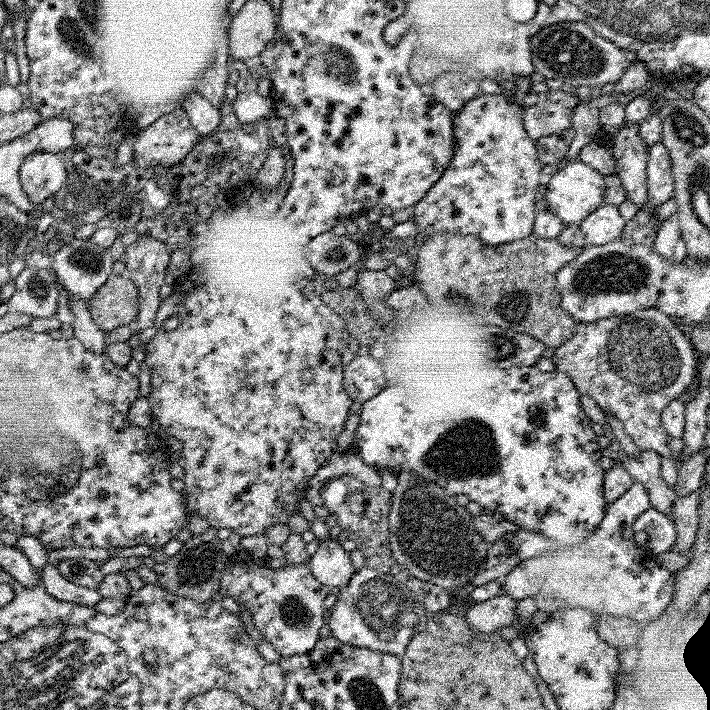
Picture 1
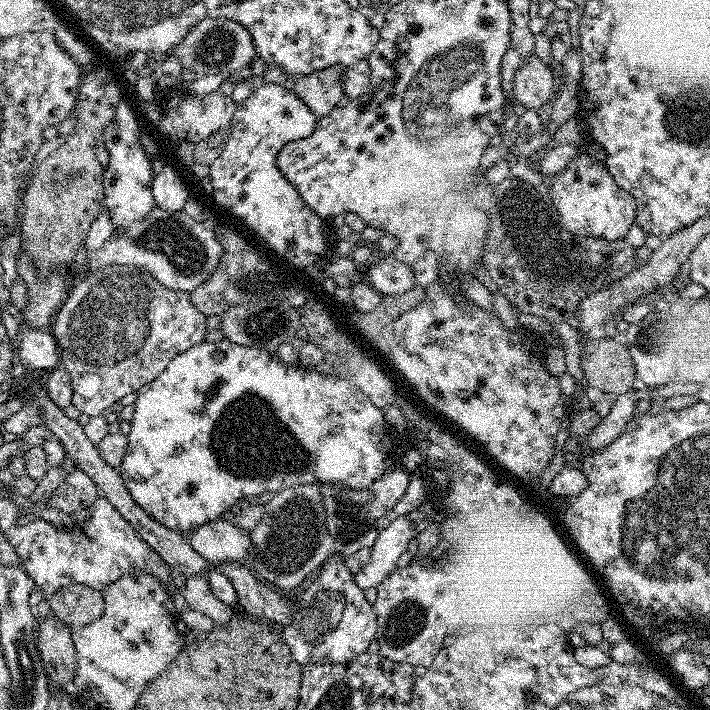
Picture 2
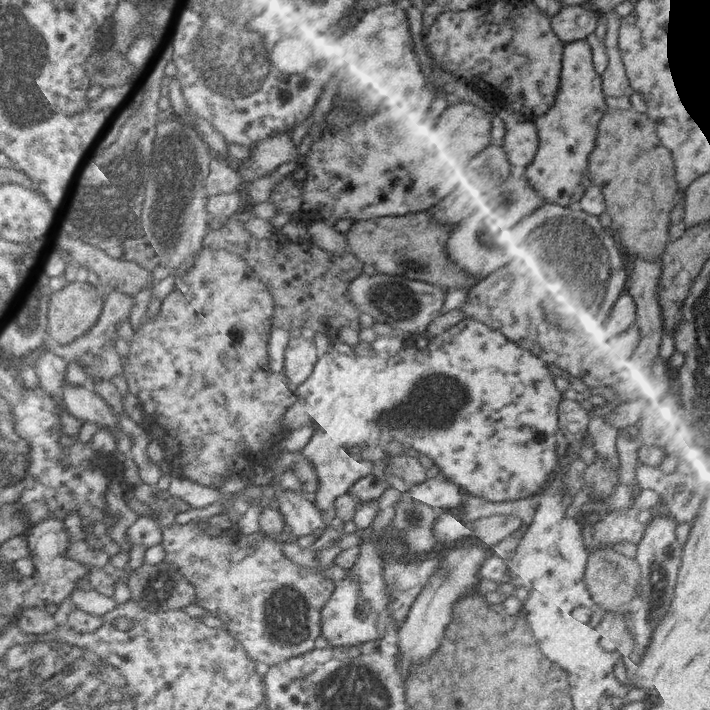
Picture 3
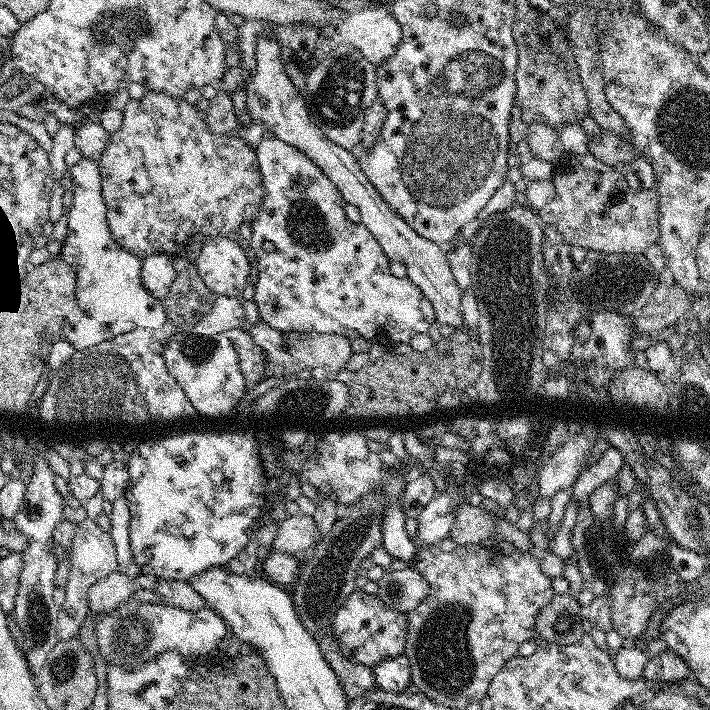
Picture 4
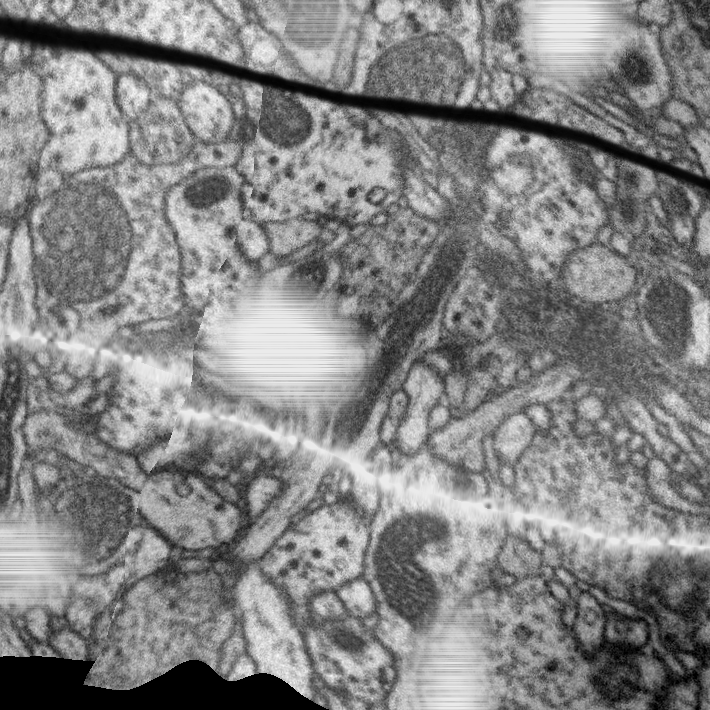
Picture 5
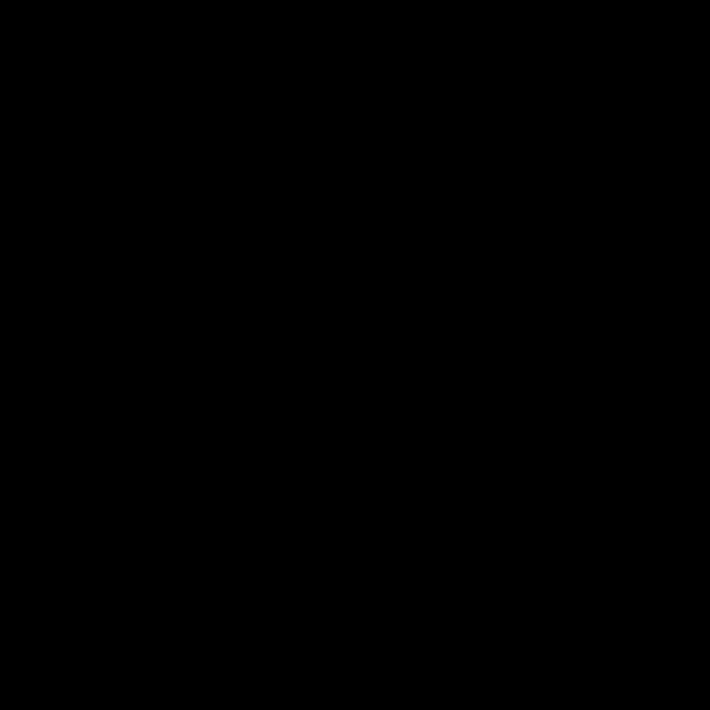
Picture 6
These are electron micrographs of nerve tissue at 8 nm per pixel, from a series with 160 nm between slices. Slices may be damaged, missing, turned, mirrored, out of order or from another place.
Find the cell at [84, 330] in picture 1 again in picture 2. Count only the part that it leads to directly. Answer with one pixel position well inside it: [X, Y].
[620, 414]

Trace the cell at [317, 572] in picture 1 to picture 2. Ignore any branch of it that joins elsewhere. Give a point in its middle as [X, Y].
[391, 544]

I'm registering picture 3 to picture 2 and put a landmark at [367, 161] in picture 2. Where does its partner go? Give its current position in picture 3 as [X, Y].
[290, 97]

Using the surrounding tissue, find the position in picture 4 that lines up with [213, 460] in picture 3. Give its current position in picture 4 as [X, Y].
[499, 481]

